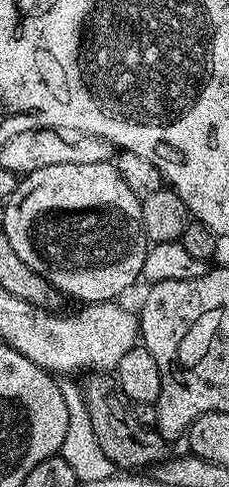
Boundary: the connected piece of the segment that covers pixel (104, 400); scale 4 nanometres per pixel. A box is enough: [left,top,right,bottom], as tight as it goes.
[82,370,168,469]

